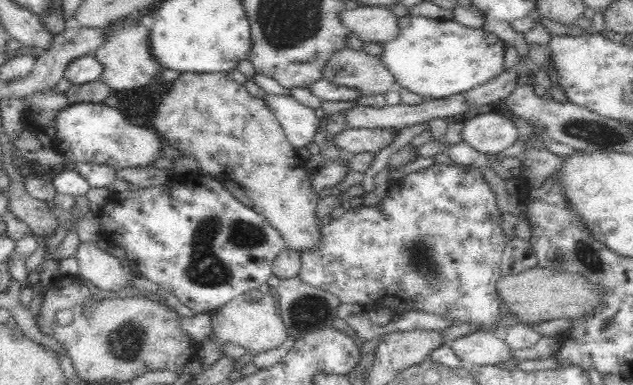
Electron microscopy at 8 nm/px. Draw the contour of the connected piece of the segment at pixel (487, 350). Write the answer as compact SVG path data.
M490 330L466 334L452 341L450 345L466 366L504 364L511 359L514 351L504 338Z

